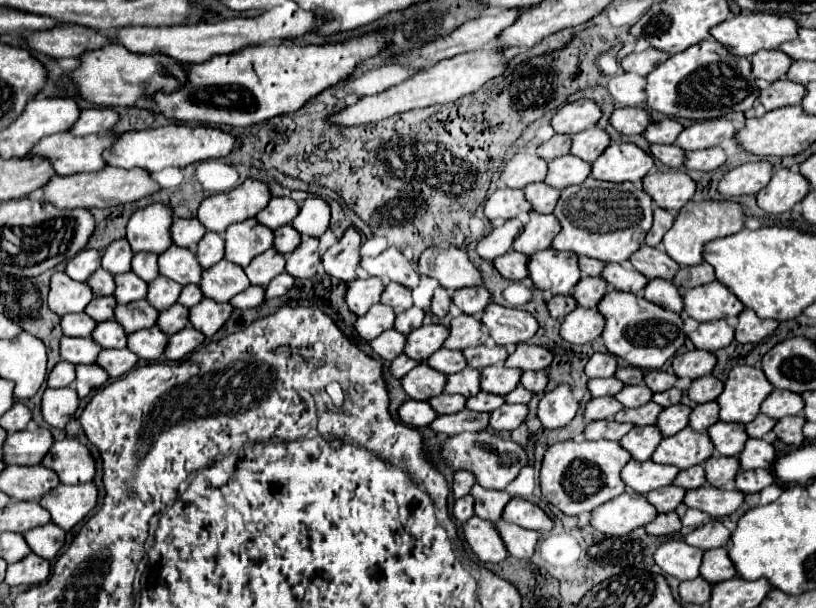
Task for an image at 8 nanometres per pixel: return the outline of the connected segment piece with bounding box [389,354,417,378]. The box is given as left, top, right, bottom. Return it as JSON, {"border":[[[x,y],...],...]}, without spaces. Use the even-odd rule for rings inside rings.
{"border":[[[401,354],[399,358],[395,358],[389,366],[389,372],[395,376],[395,378],[403,378],[417,362],[413,362],[411,358],[405,358],[405,354]]]}

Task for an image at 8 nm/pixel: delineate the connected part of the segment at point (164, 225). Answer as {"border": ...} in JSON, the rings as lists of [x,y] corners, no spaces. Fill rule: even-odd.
{"border":[[[153,204],[145,210],[137,210],[127,224],[127,242],[131,250],[161,254],[171,246],[169,226],[173,222],[171,208],[165,204]]]}

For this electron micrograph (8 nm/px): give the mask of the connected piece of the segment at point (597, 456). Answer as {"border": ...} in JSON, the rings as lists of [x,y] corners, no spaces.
{"border":[[[567,440],[567,442],[553,444],[547,448],[541,462],[543,498],[569,516],[591,512],[593,508],[625,492],[625,484],[621,482],[621,470],[629,460],[631,460],[629,454],[621,450],[619,442]]]}

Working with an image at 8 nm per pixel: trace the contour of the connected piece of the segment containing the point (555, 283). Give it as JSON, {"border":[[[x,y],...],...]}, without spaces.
{"border":[[[547,248],[529,256],[529,278],[533,286],[541,292],[569,294],[571,288],[581,278],[577,258],[573,254],[557,254],[557,250]]]}

